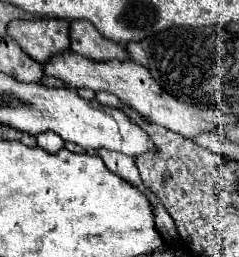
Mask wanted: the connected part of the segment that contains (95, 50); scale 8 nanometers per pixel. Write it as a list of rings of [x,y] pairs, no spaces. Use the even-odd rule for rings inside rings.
[[[74,20],[70,24],[72,28],[72,46],[70,50],[74,54],[80,54],[88,60],[94,60],[94,62],[106,62],[106,60],[128,60],[128,50],[126,46],[118,44],[118,42],[112,42],[108,38],[104,38],[96,28],[94,24],[90,22],[78,22]]]

